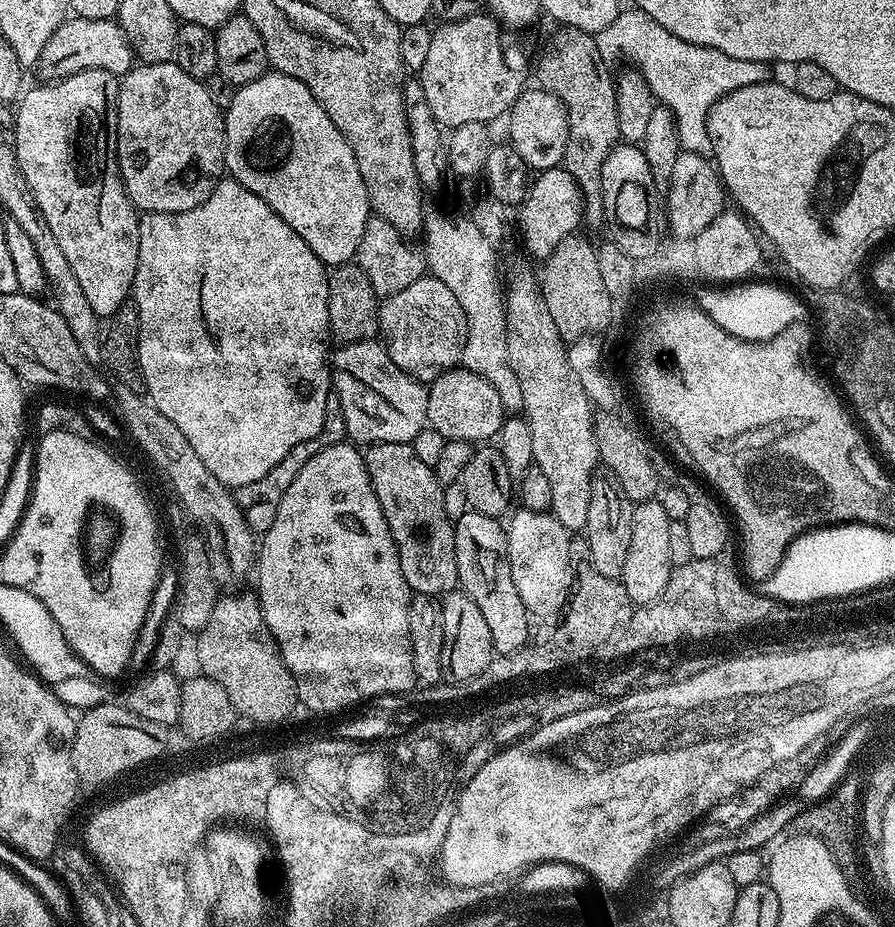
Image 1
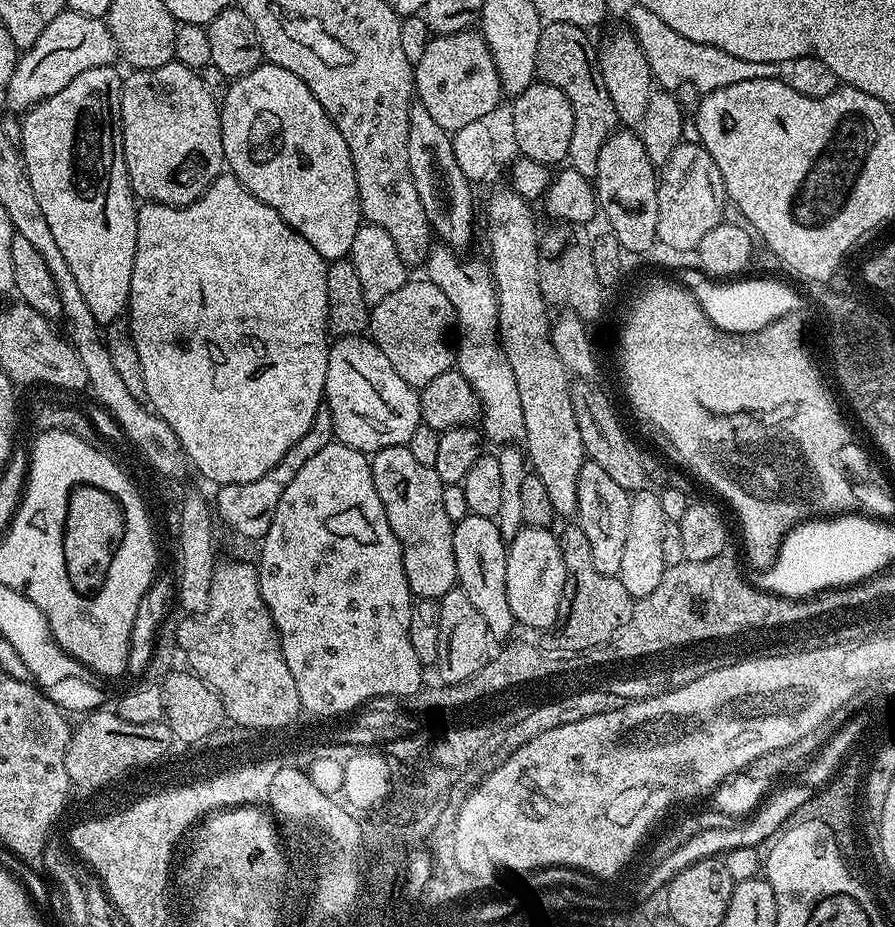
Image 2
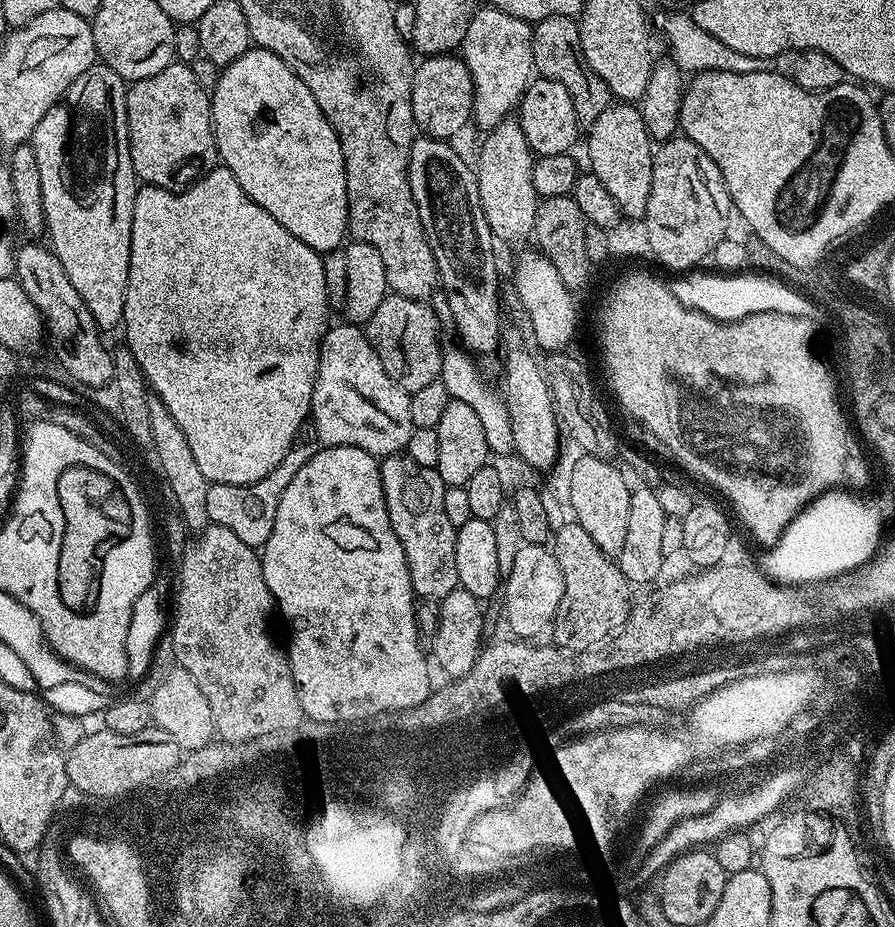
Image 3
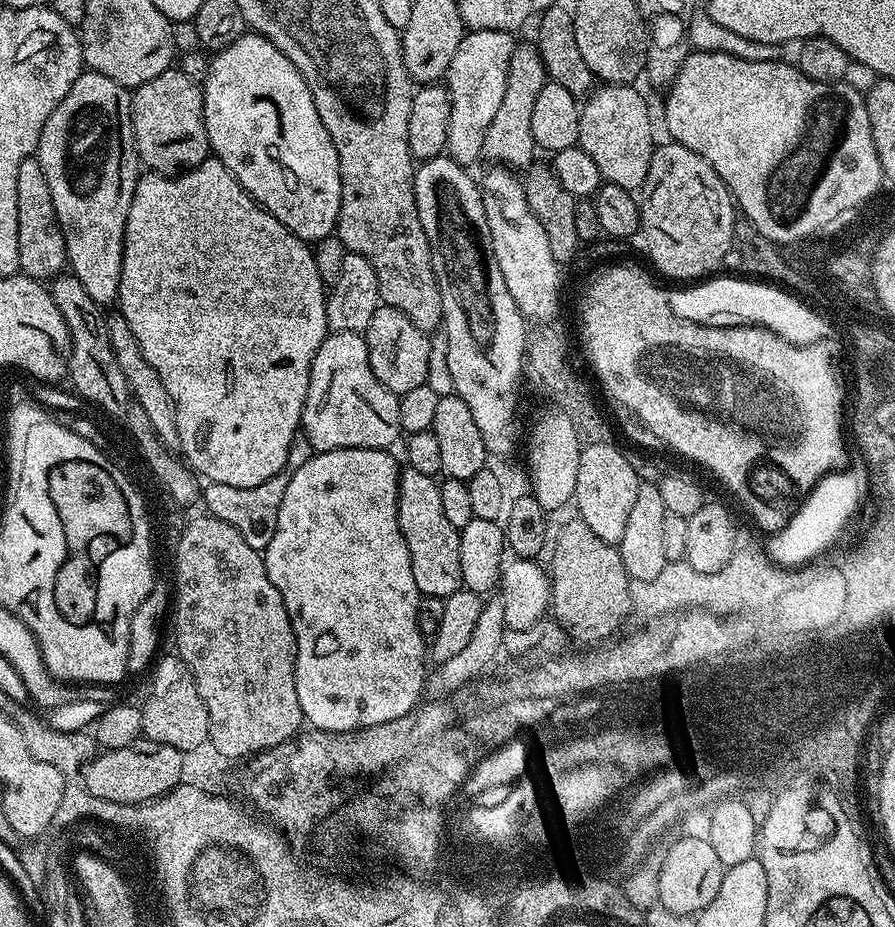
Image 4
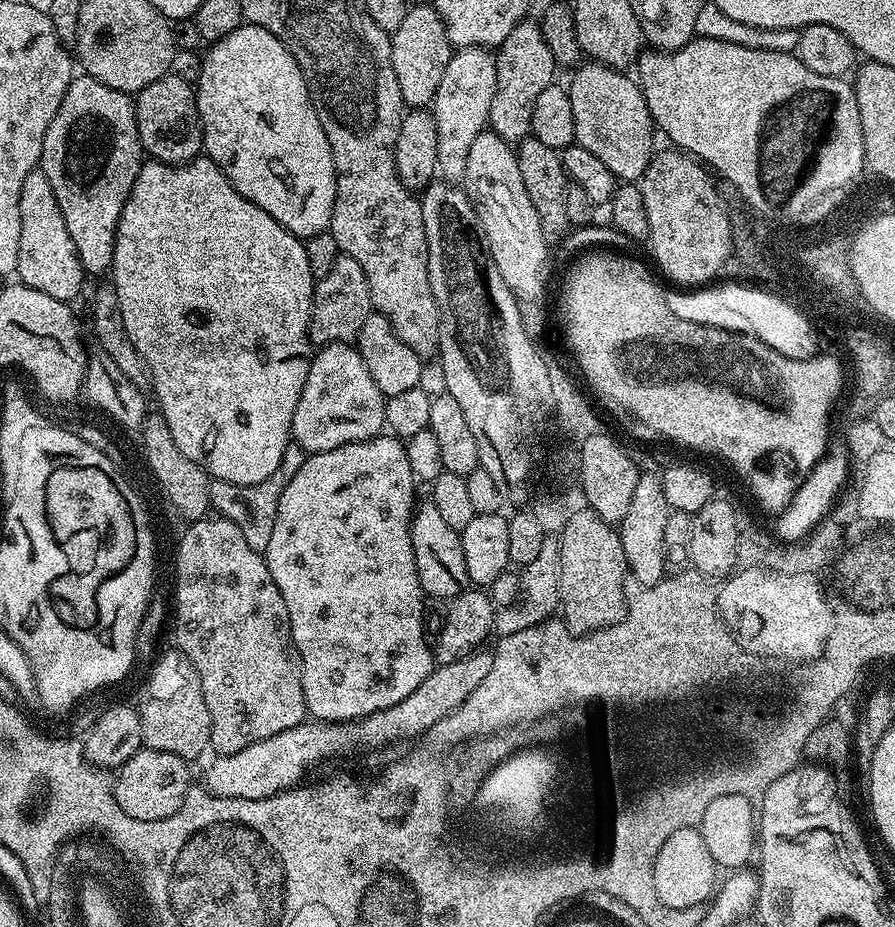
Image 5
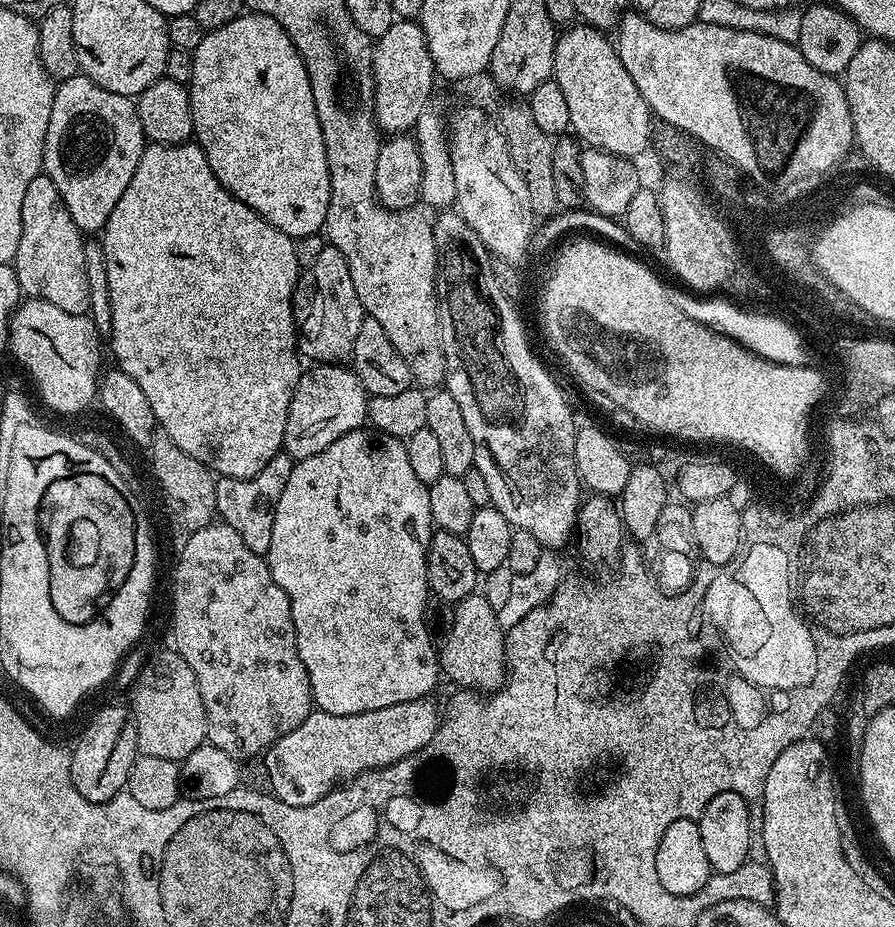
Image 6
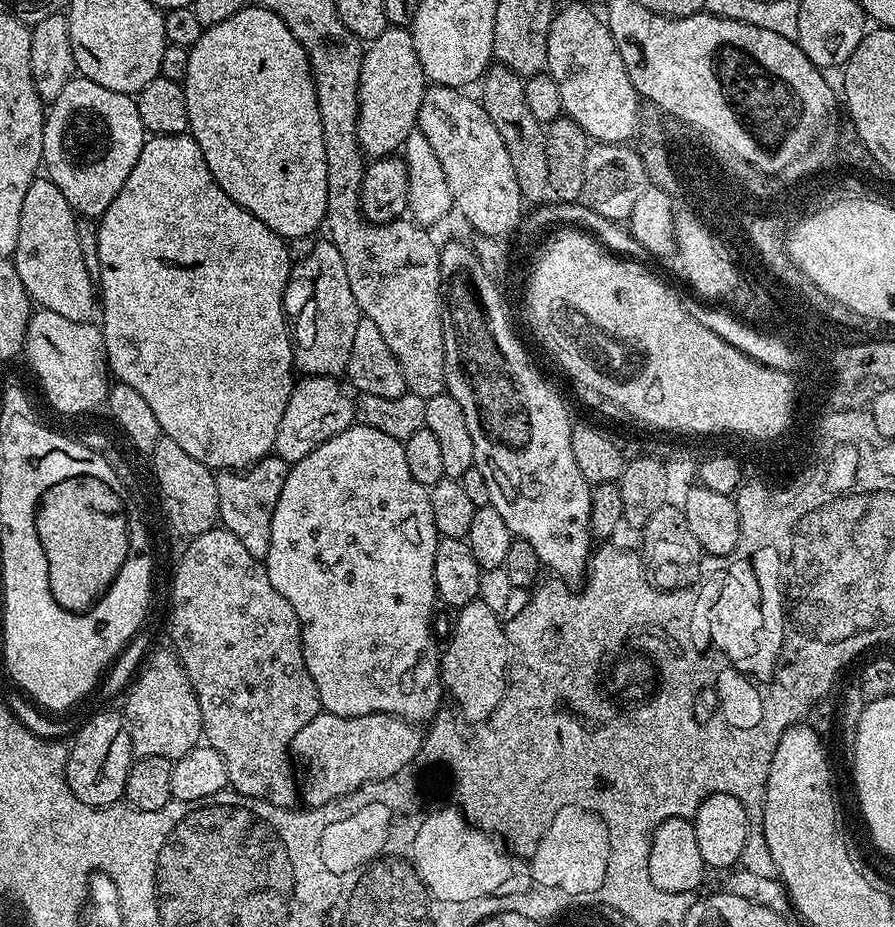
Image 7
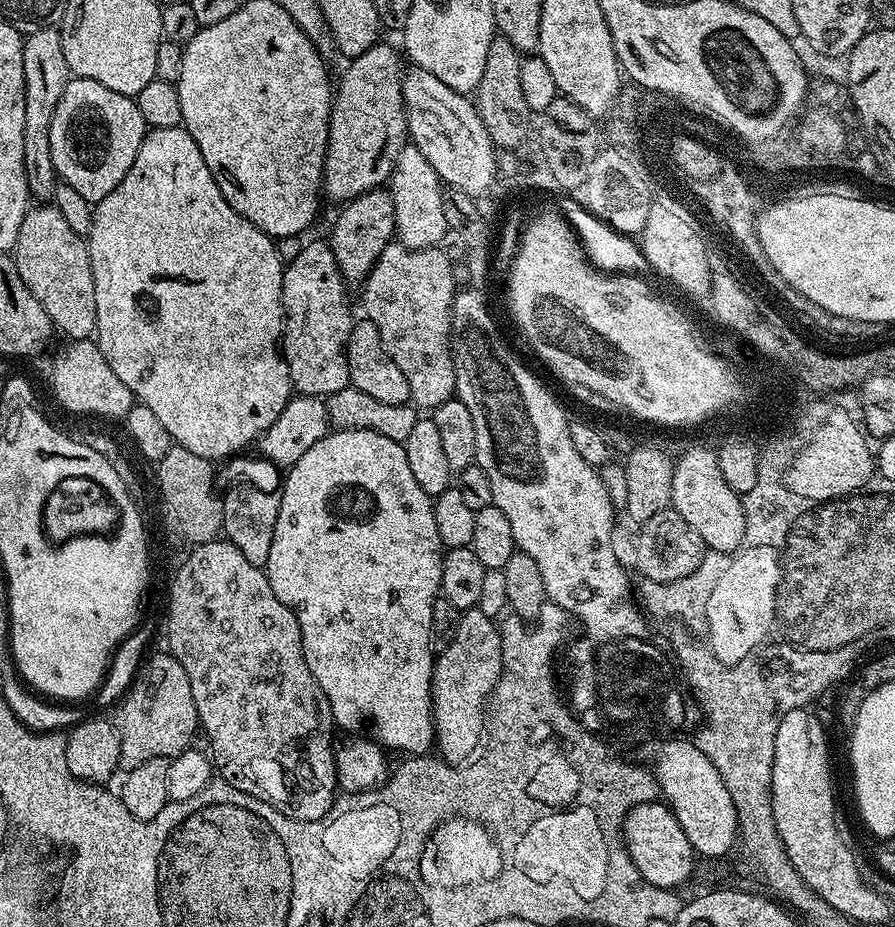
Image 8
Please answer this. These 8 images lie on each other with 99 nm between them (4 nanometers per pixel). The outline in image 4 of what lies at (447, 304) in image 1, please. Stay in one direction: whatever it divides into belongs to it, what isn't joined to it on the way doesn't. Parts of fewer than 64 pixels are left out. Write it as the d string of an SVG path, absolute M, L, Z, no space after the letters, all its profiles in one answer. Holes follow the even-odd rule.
M381 306L374 310L374 318L363 330L363 338L368 347L370 358L370 370L397 396L402 397L414 386L422 386L428 382L428 371L430 370L430 354L432 341L429 333L424 332L402 310L394 310L387 306Z

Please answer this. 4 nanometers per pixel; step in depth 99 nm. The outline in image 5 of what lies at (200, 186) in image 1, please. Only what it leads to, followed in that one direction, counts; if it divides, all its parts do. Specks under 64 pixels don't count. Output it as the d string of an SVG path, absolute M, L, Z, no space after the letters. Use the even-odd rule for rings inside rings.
M169 74L150 82L150 86L135 93L134 103L140 146L151 159L161 164L187 164L201 155L204 135L200 129L193 85Z

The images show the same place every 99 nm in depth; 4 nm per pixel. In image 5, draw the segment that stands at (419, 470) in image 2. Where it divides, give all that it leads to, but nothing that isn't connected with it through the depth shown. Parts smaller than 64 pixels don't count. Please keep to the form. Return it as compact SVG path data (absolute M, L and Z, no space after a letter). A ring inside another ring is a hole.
M431 502L417 503L412 513L412 545L420 588L425 597L433 596L451 602L469 587L466 554L462 554L460 533L442 519L442 510Z

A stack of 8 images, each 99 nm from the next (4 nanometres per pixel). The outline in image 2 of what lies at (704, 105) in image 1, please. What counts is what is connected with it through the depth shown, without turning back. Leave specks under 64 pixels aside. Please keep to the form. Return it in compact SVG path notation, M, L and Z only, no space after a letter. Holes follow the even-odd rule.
M633 3L628 12L627 27L636 35L638 46L642 46L642 54L646 54L646 62L650 62L652 79L661 89L677 90L683 84L697 88L697 93L713 92L723 84L746 82L754 78L777 79L780 65L770 62L746 62L746 58L734 58L734 54L726 54L718 50L718 46L706 46L702 42L690 42L690 38L682 38L678 30L666 26L658 14L646 10L646 6Z

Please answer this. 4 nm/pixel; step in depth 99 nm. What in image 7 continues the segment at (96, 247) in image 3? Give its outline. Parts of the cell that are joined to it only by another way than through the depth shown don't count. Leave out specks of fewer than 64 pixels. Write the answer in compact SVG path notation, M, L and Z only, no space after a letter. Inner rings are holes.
M73 78L47 109L42 168L47 179L62 190L77 217L99 218L106 206L118 198L118 190L122 190L126 178L130 178L145 139L138 106L129 93L106 90L98 82Z

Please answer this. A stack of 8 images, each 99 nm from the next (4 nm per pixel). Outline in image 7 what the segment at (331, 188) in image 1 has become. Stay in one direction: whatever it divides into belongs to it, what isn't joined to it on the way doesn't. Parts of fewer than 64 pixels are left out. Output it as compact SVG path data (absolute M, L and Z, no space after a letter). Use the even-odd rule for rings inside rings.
M245 6L238 10L238 14L226 18L226 22L218 22L218 26L206 28L202 38L198 38L194 47L188 49L188 57L190 66L186 66L186 78L182 81L188 111L188 132L198 142L202 158L206 158L206 166L210 166L210 174L214 174L218 186L222 186L222 190L226 190L228 197L238 202L238 206L250 210L254 218L266 222L266 226L270 226L270 230L274 230L280 236L291 238L313 235L317 231L315 228L325 223L324 215L328 205L326 146L322 142L322 118L318 114L318 98L312 81L312 71L308 65L308 55L306 50L302 50L298 38L290 34L290 26L286 26L286 22L282 22L282 18L278 18L278 14L270 10Z

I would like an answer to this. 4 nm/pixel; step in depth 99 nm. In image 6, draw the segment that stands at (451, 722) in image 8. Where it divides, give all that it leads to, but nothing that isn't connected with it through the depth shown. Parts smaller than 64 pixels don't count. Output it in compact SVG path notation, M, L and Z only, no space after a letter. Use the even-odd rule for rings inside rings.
M482 594L467 596L455 605L452 625L448 628L448 637L438 648L440 666L445 677L449 676L456 684L464 688L486 688L493 690L506 679L504 659L505 629L496 617L497 609L486 602Z

